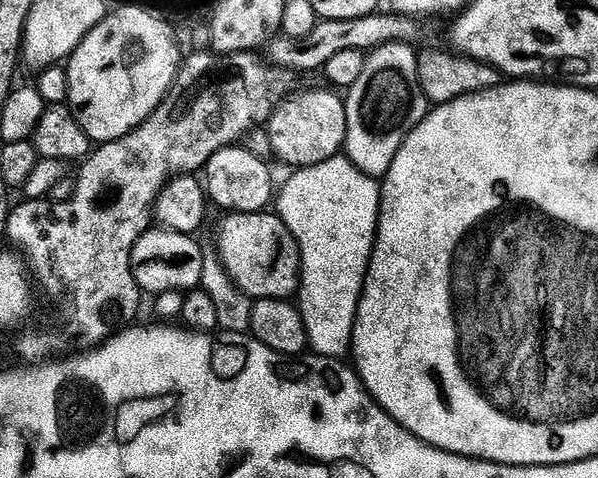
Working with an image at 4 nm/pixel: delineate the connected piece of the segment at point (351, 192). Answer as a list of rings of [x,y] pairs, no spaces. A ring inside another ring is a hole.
[[[345,155],[334,157],[325,163],[317,163],[313,167],[296,169],[290,175],[292,177],[284,183],[283,190],[280,193],[278,190],[277,193],[277,205],[279,201],[277,216],[283,220],[285,227],[289,227],[289,231],[295,236],[295,241],[299,244],[299,292],[297,294],[297,304],[299,306],[299,313],[305,323],[307,344],[318,356],[343,359],[351,352],[351,336],[353,335],[353,327],[355,326],[357,307],[363,294],[363,284],[367,278],[367,268],[371,262],[371,252],[375,246],[375,232],[379,229],[379,191],[381,185],[376,178],[362,173]]]

